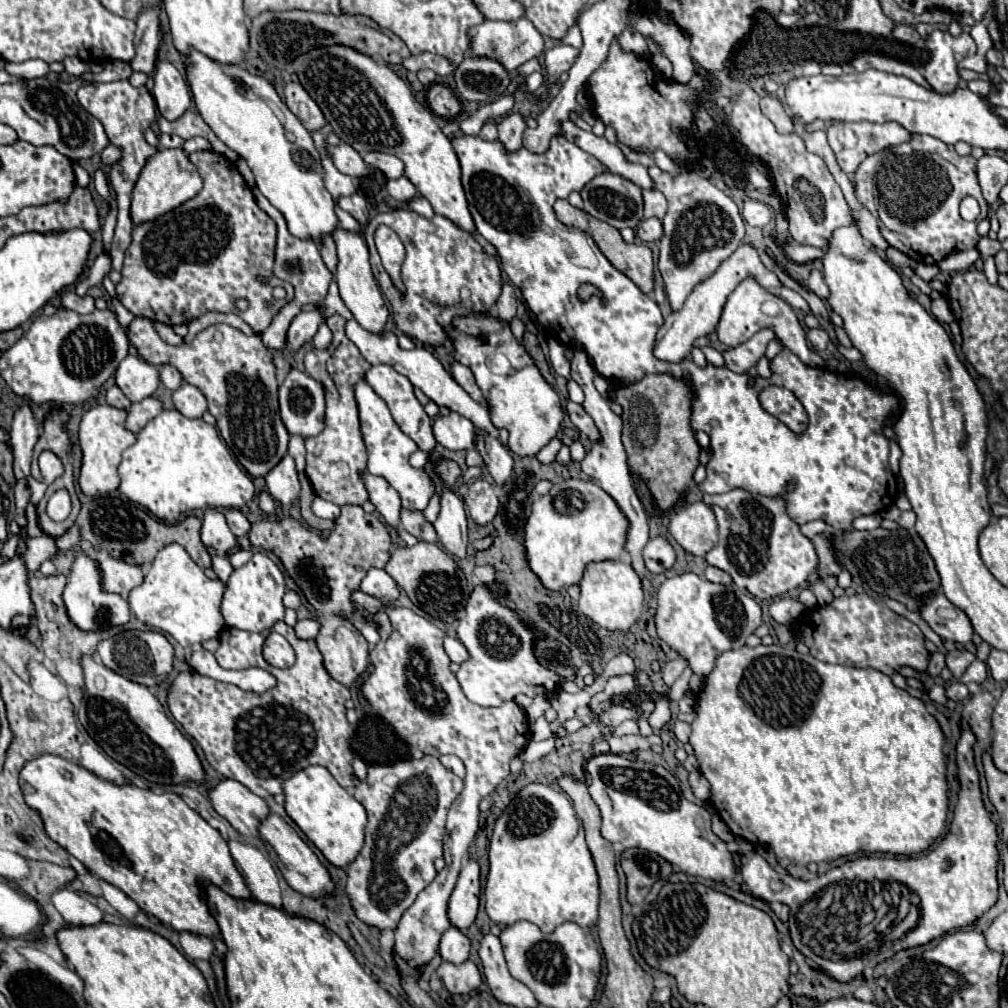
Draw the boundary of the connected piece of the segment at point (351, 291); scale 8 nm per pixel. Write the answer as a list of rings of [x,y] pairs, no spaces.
[[[336,228],[332,232],[332,238],[336,242],[336,250],[338,250],[338,266],[336,266],[336,282],[340,288],[340,296],[344,300],[344,304],[348,306],[348,310],[354,314],[354,318],[370,332],[382,332],[384,324],[388,320],[388,308],[384,304],[380,286],[372,274],[370,268],[370,252],[366,246],[366,240],[360,232],[354,230],[344,230],[344,228]]]

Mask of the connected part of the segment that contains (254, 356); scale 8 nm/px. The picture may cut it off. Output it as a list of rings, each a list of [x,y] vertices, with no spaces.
[[[136,318],[128,326],[128,338],[148,364],[172,364],[180,370],[184,382],[200,388],[222,438],[250,476],[264,476],[286,454],[290,434],[278,412],[276,366],[258,334],[246,336],[228,324],[218,324],[202,330],[192,342],[170,346],[158,336],[150,320]]]

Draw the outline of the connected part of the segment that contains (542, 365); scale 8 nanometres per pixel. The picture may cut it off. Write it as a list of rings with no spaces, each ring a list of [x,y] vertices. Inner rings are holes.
[[[526,332],[526,334],[524,334],[522,346],[524,346],[524,350],[532,356],[532,360],[534,360],[534,364],[536,364],[536,368],[540,370],[540,374],[544,376],[544,380],[552,386],[552,384],[554,384],[554,376],[552,376],[550,366],[548,366],[546,358],[544,358],[544,352],[542,352],[542,348],[540,348],[540,344],[538,344],[538,340],[536,340],[536,336],[534,336],[532,332]]]

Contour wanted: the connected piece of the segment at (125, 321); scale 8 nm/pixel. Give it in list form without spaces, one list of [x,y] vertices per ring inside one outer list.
[[[112,300],[112,306],[114,306],[114,312],[116,312],[116,316],[118,316],[118,322],[122,324],[122,326],[128,326],[136,316],[130,312],[130,310],[126,310],[118,300]]]

